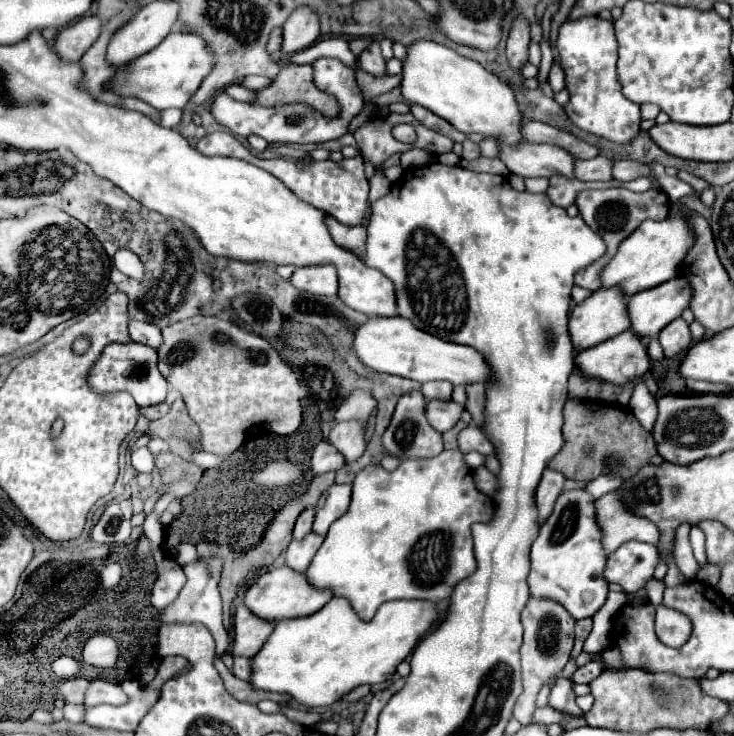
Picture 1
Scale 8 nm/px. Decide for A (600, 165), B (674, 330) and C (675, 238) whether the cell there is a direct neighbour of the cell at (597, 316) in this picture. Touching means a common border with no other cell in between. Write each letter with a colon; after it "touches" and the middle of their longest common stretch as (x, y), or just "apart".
A: apart
B: apart
C: touches (615, 287)

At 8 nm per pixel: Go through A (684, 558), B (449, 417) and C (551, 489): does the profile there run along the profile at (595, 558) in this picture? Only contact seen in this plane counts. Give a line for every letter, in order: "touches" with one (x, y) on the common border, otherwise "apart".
A: apart
B: apart
C: touches (553, 507)

